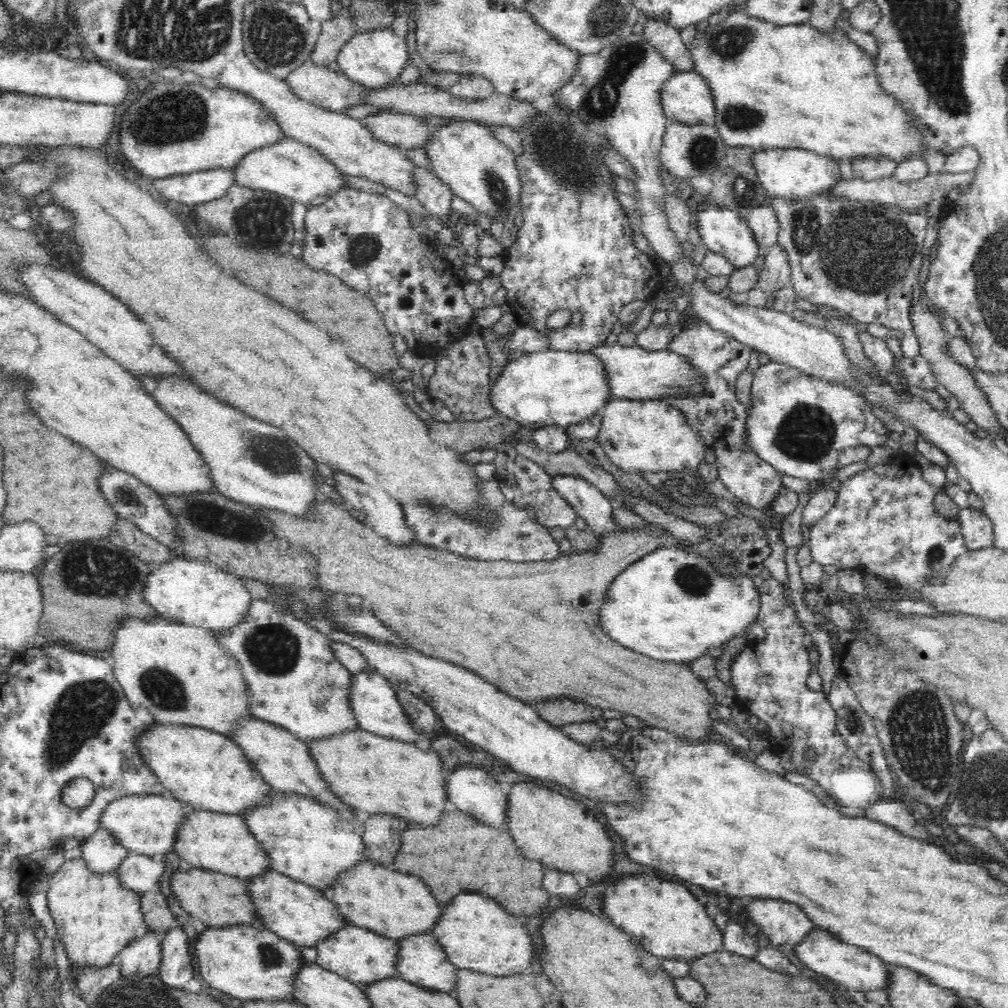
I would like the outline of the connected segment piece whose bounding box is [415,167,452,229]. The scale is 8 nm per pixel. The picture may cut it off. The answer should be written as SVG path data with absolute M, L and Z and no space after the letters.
M424 167L419 168L415 177L416 187L419 188L418 199L426 205L430 214L439 220L442 229L450 228L452 192L449 186Z

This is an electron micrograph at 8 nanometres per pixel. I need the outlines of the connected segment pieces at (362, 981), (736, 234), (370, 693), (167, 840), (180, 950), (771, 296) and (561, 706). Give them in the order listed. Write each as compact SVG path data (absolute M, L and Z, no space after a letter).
M352 924L340 930L340 933L330 936L316 947L318 958L316 965L352 981L360 988L368 984L379 983L380 980L400 978L399 963L401 960L401 947L399 942L376 935L368 929Z
M700 202L700 211L696 214L696 226L708 251L722 254L737 269L752 266L760 258L760 243L754 236L754 231L748 225L747 217L730 209L712 208Z
M377 671L358 672L352 675L354 675L352 709L354 709L356 719L360 721L361 730L405 743L430 742L434 735L419 729L419 725L407 714L404 705L400 703L397 690L386 677L378 674Z
M168 793L128 795L108 804L108 808L104 810L100 827L114 832L118 841L129 851L159 858L174 850L180 828L188 820L187 812L187 805Z
M173 926L164 936L163 960L159 967L159 976L166 984L183 988L194 978L194 962L188 932L179 926Z
M780 243L771 246L767 253L754 290L747 292L747 303L752 307L772 309L778 290L790 285L792 267L789 255Z
M570 700L544 702L536 706L536 711L542 719L556 727L576 724L576 722L592 722L602 716L598 708L586 706L582 702L570 702Z

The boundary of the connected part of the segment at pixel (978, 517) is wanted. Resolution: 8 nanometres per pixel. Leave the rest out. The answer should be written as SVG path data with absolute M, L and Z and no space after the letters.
M968 506L960 510L958 520L968 550L993 546L994 526L983 510Z

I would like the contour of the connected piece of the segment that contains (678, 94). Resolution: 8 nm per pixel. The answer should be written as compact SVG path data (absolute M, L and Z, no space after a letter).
M698 71L678 72L663 88L663 106L670 122L716 125L716 99L712 87Z

